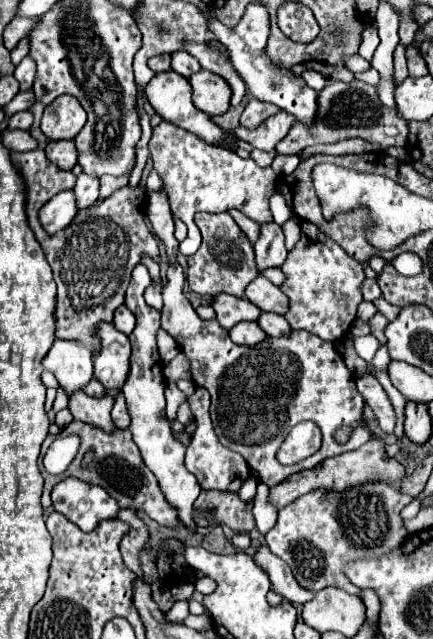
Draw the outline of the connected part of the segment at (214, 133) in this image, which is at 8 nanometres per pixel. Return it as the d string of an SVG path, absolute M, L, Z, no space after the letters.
M173 70L161 72L161 74L157 74L157 76L149 82L149 86L145 88L145 94L147 94L147 100L151 102L153 110L155 110L163 120L167 120L167 122L171 122L171 124L175 124L175 126L179 126L179 128L183 128L183 130L189 130L189 132L197 134L197 136L203 138L205 142L215 144L217 140L227 140L227 142L235 140L235 134L223 132L219 126L215 126L215 124L211 122L209 116L205 116L201 110L197 110L197 108L193 106L193 102L191 102L191 84L189 84L189 80L187 80L185 76L181 76L181 74L173 72Z

